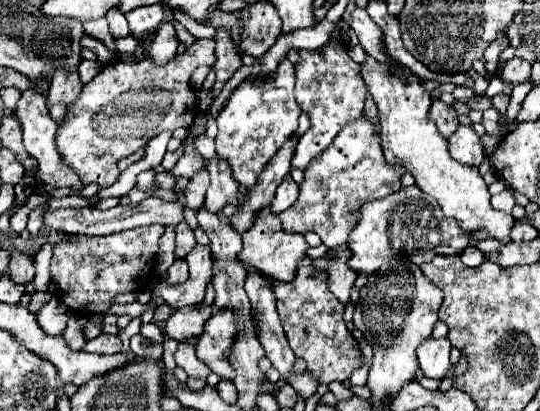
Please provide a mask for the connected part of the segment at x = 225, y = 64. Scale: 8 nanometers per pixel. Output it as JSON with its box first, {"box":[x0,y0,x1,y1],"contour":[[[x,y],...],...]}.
{"box":[214,30,242,88],"contour":[[[222,30],[216,34],[216,64],[214,64],[214,72],[216,72],[216,82],[214,88],[224,88],[224,84],[234,76],[234,72],[242,66],[242,58],[238,56],[238,52],[234,50],[234,44],[230,42],[228,34],[224,34]]]}

